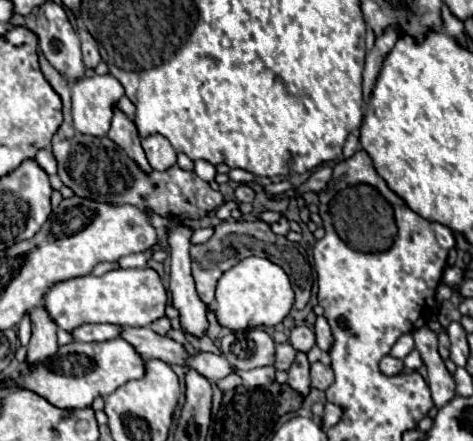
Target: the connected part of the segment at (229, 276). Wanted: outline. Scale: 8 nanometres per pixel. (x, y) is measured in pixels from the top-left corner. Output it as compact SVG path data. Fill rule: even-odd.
M247 257L225 271L217 283L215 317L221 327L241 331L249 327L275 327L293 307L293 289L287 273L263 257Z

